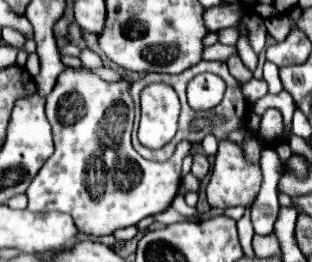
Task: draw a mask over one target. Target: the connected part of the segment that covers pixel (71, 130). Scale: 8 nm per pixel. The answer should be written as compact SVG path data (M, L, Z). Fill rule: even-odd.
M91 76L91 84L87 84L87 90L93 90L93 94L87 96L87 108L85 102L81 108L69 108L73 100L69 92L75 92L75 88L61 88L59 96L53 92L47 98L45 114L53 128L55 152L27 188L27 210L65 212L73 216L79 232L103 236L159 214L171 204L181 184L181 162L189 154L191 144L179 142L175 154L167 162L151 162L139 156L131 146L131 84L127 80L111 84L99 80L95 86L93 78L95 76Z

